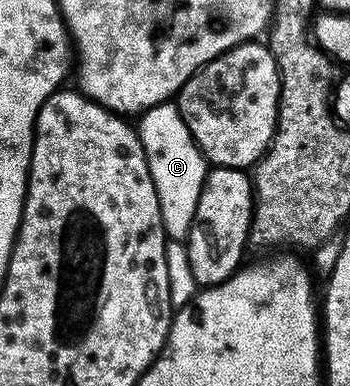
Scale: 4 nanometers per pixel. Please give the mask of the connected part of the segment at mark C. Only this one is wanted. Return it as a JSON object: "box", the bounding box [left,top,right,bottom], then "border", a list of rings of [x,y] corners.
{"box":[138,102,210,241],"border":[[[175,102],[159,103],[143,112],[138,119],[138,134],[140,144],[144,146],[144,156],[148,159],[154,189],[158,193],[167,238],[172,241],[187,240],[196,222],[198,197],[204,193],[210,164],[193,139]]]}

